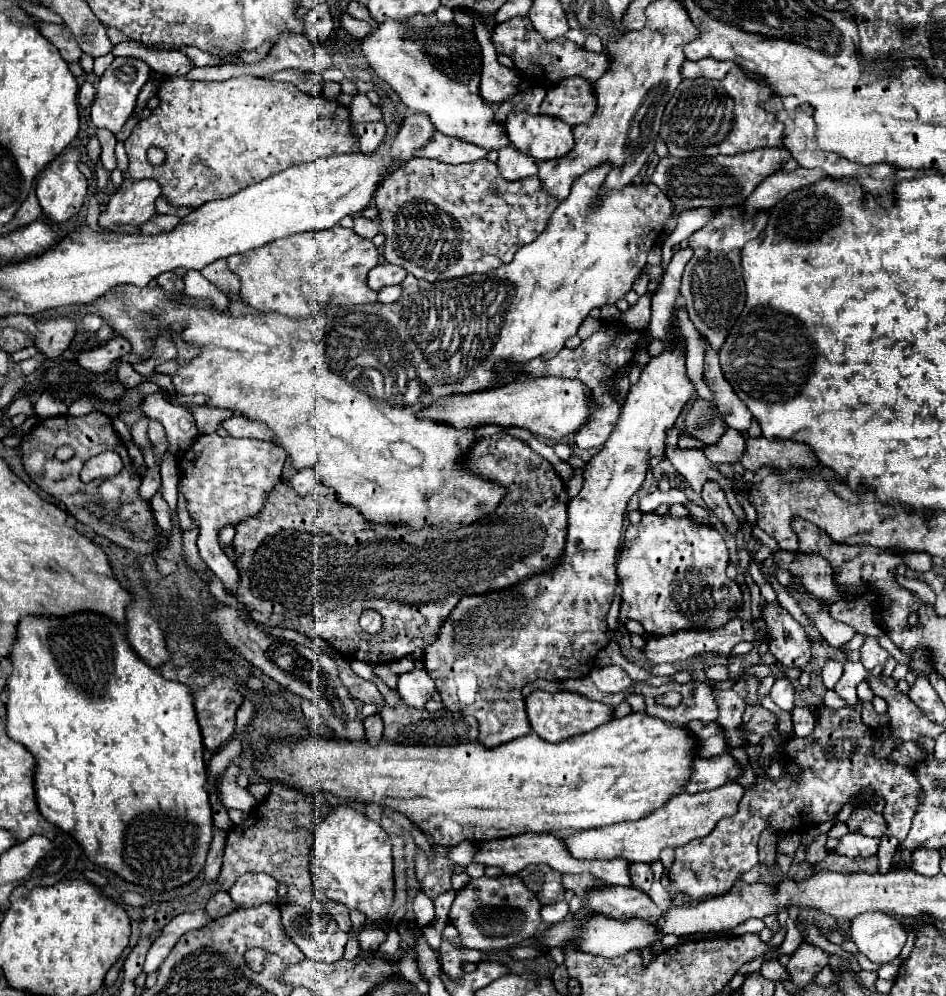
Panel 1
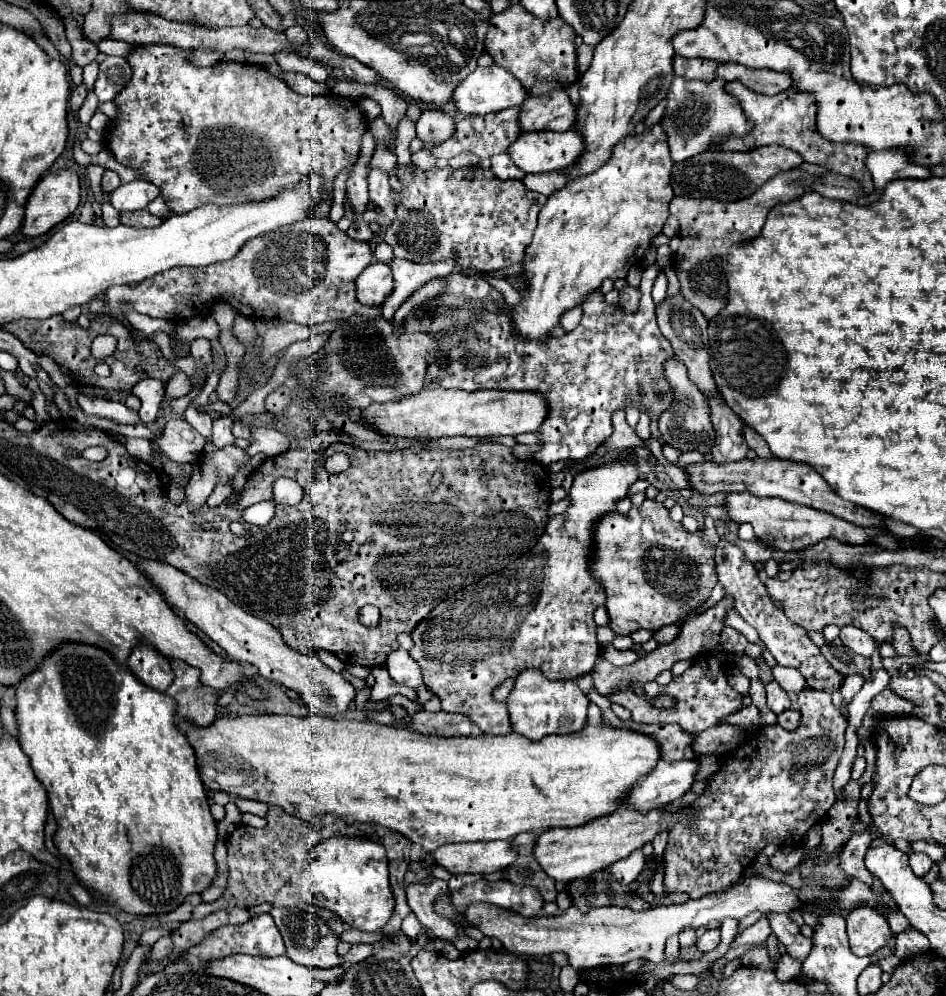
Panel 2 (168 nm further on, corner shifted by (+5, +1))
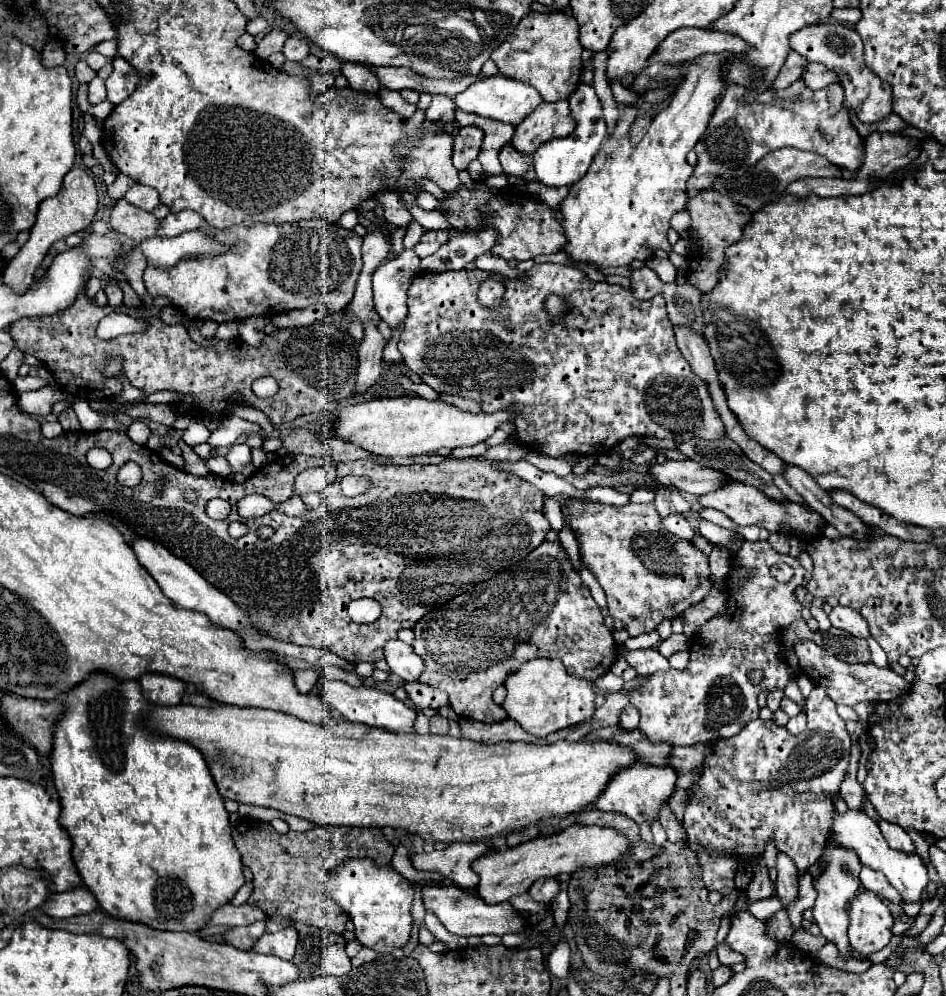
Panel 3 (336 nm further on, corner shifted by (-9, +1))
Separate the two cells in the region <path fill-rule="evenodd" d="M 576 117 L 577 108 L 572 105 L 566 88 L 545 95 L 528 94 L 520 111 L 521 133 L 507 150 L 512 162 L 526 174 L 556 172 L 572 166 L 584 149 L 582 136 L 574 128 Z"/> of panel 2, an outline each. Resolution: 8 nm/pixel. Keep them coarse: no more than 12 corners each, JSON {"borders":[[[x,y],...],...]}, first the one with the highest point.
{"borders":[[[566,88],[527,95],[520,130],[570,130],[577,108]],[[570,130],[521,132],[507,153],[521,171],[556,172],[584,149]]]}

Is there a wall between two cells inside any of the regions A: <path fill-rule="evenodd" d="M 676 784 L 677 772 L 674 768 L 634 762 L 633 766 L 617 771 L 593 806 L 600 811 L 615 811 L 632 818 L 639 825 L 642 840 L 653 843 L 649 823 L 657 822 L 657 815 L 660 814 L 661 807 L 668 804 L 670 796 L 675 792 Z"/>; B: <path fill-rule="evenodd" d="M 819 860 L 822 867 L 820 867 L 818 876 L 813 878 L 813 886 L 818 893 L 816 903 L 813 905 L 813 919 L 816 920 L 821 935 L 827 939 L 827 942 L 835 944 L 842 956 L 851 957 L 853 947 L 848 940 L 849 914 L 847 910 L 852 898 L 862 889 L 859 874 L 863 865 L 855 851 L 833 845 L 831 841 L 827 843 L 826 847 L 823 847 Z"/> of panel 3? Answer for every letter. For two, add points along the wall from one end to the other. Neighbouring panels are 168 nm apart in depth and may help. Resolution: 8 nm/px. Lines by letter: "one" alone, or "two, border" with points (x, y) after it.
A: one
B: one

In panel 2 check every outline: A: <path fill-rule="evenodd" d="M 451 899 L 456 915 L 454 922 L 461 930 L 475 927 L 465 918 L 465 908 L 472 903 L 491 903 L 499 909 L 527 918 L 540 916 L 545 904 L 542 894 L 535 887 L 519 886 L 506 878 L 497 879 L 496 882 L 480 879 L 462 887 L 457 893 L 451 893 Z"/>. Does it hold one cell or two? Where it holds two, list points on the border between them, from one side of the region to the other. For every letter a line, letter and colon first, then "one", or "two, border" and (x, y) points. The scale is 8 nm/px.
A: one

